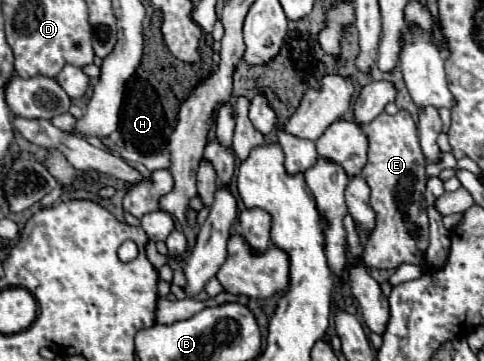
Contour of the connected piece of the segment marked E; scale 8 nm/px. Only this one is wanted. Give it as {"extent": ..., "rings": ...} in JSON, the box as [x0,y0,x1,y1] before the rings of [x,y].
{"extent":[362,110,428,268],"rings":[[[406,110],[390,116],[382,112],[370,124],[364,126],[370,140],[368,162],[362,168],[362,176],[370,186],[370,206],[376,212],[376,226],[364,250],[364,264],[368,268],[396,268],[404,262],[420,264],[424,250],[428,248],[428,214],[422,204],[426,186],[426,158],[418,144],[418,130],[412,116]]]}

